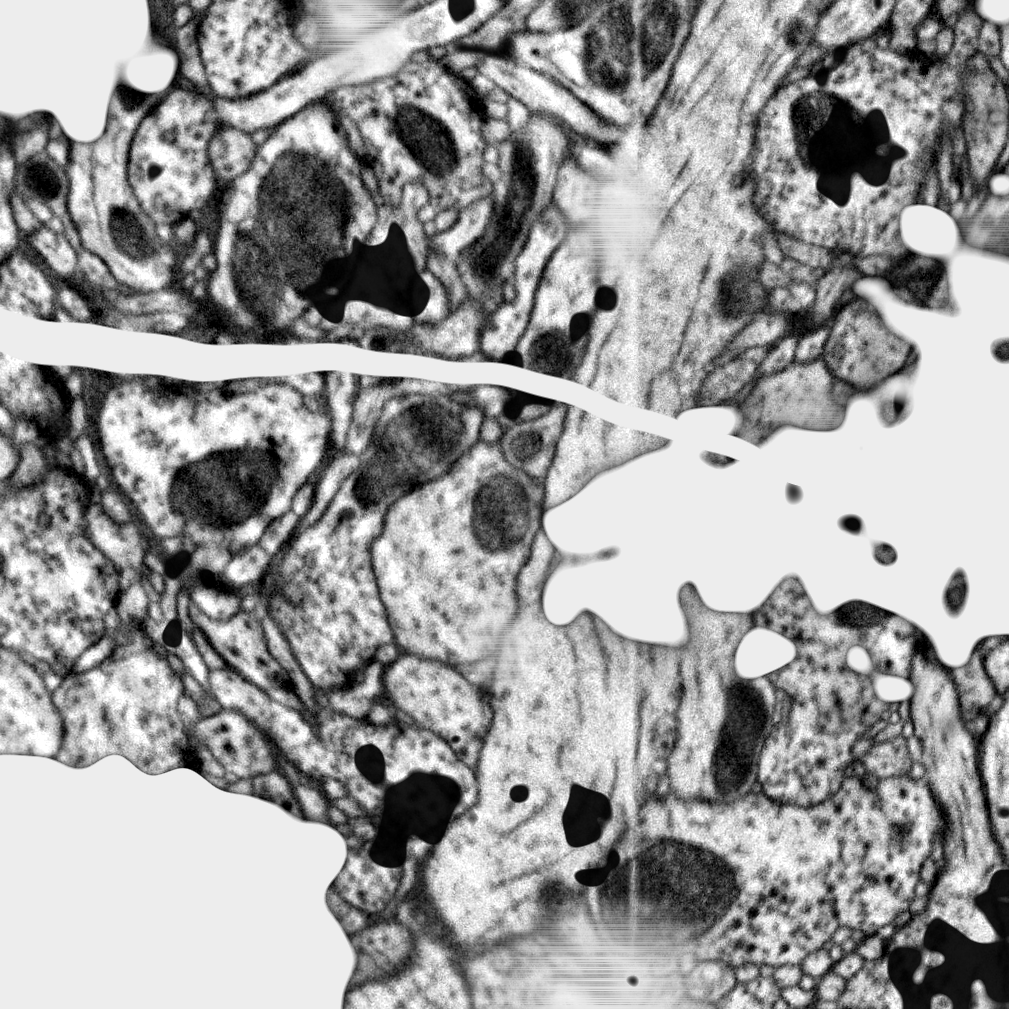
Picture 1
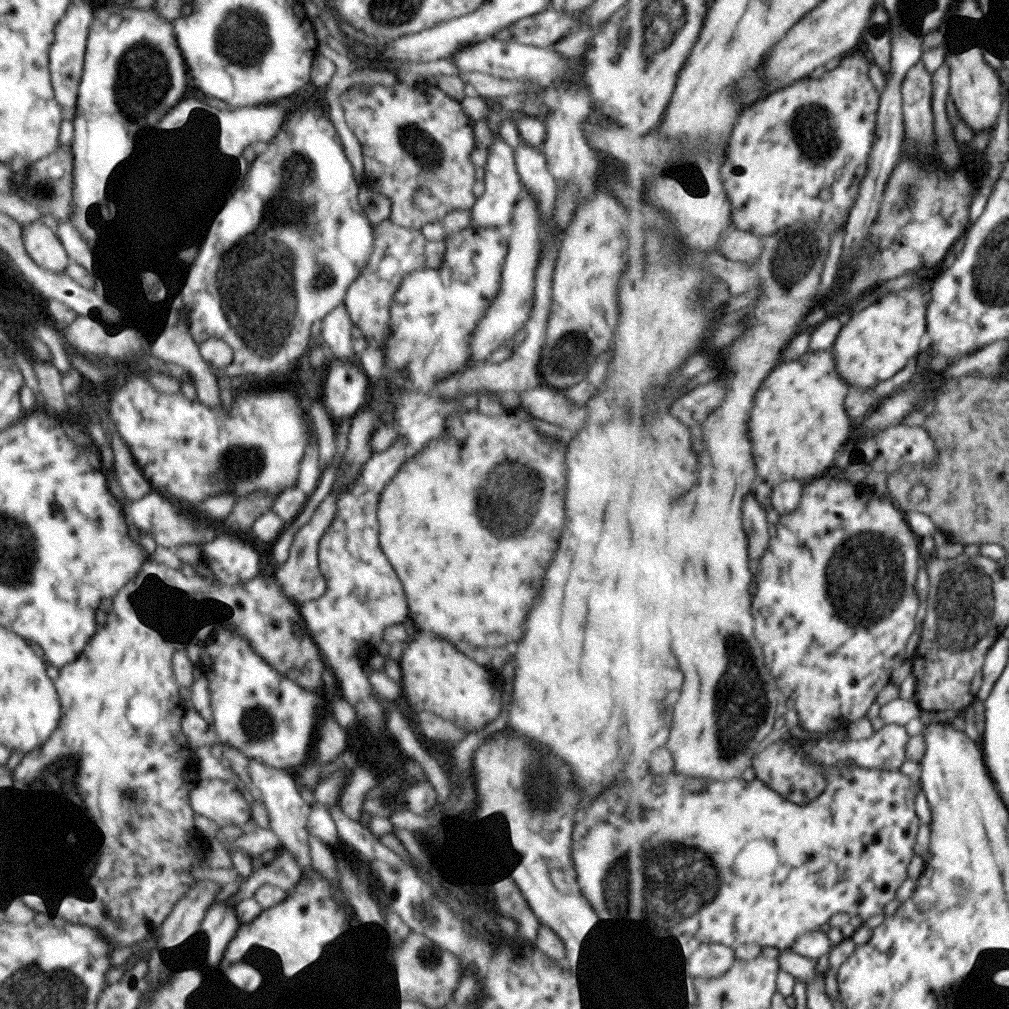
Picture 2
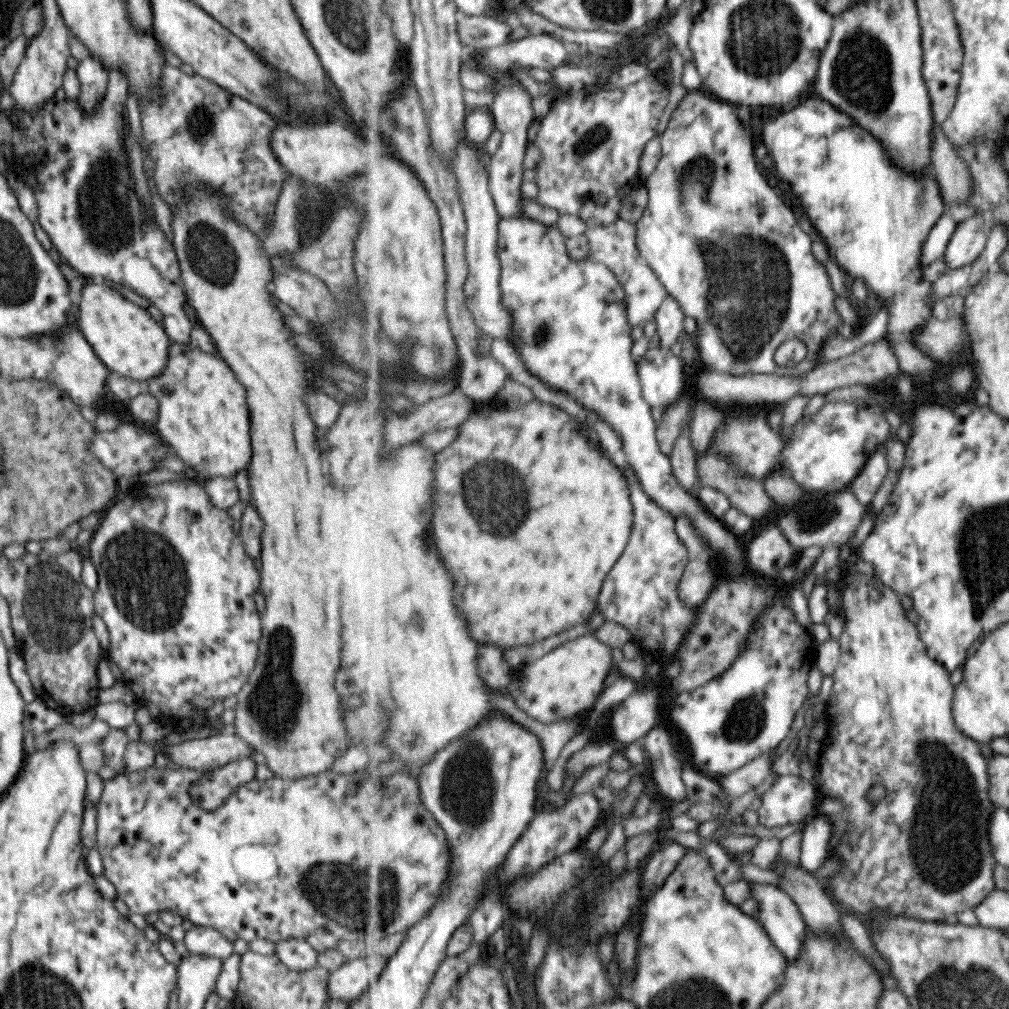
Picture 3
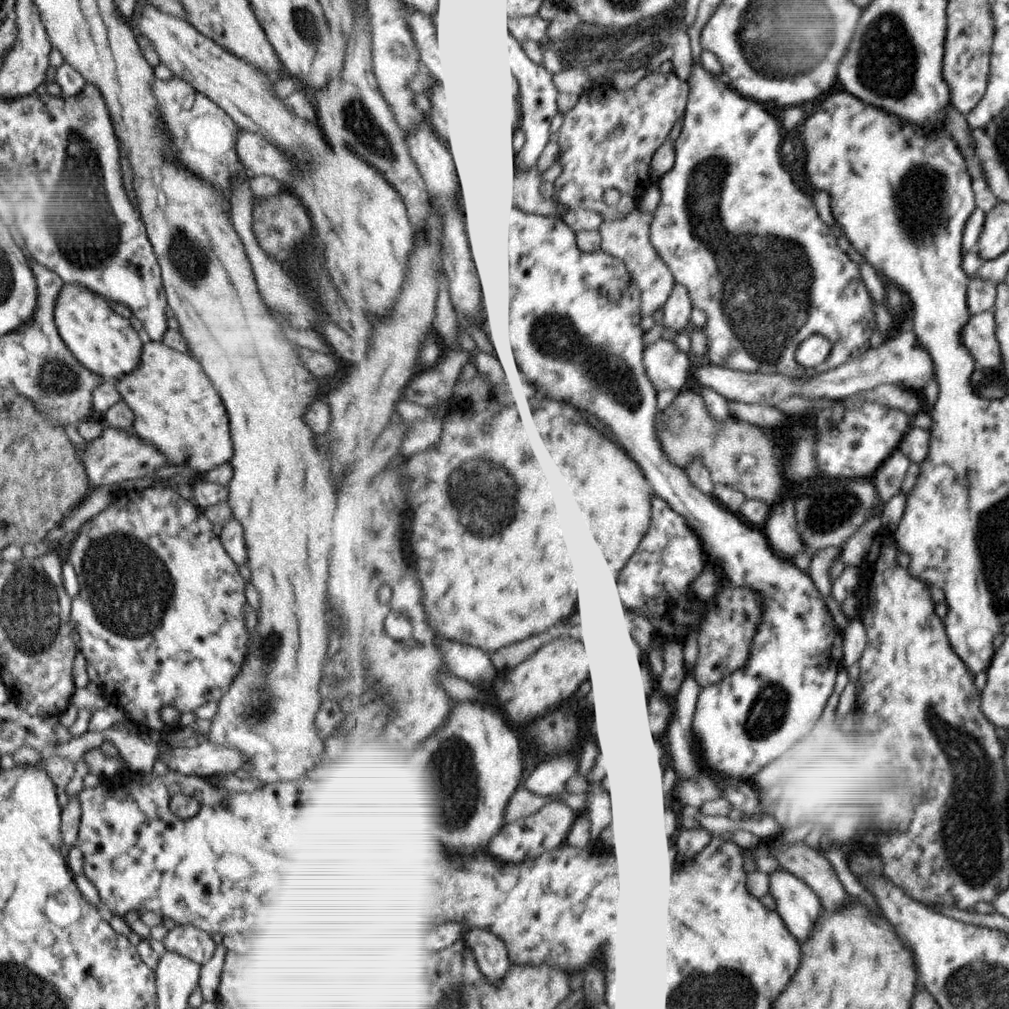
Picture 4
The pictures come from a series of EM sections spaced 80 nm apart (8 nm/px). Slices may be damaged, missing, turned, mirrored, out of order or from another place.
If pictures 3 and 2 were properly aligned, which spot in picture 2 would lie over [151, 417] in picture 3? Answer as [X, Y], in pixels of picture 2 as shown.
[857, 417]

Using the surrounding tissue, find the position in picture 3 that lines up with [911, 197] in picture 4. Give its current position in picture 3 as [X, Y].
[883, 202]

